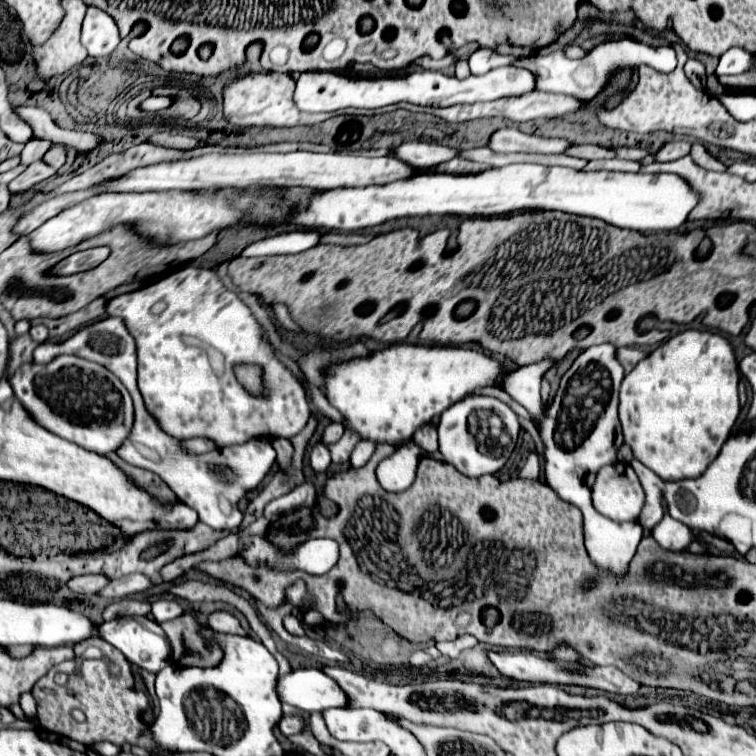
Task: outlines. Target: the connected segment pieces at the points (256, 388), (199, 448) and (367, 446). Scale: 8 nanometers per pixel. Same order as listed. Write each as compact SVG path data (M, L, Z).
M234 365L234 373L236 373L236 379L242 383L242 387L246 387L246 391L250 391L250 395L260 395L260 391L264 389L264 383L260 383L262 367Z
M194 437L194 439L186 439L182 441L182 447L186 447L186 451L190 451L190 455L200 455L200 453L206 453L206 451L212 451L216 445L208 439L200 439L200 437Z
M359 441L351 453L350 467L359 468L363 466L370 459L375 448L376 444L371 441Z

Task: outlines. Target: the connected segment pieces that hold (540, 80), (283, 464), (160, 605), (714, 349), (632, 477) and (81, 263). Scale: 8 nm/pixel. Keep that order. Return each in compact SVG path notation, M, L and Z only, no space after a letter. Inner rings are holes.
M618 39L618 41L604 41L600 45L596 45L594 49L590 49L586 53L586 57L578 60L566 59L561 50L552 52L548 57L522 57L522 59L514 59L514 57L506 57L500 53L494 53L492 49L478 49L476 53L470 55L470 71L474 75L484 75L486 71L494 69L494 67L502 67L502 65L514 65L514 67L524 67L528 71L532 71L536 75L536 89L538 91L546 91L546 93L564 93L574 97L576 101L580 101L582 105L590 103L592 99L596 99L612 81L612 77L624 69L638 69L640 65L648 65L654 67L656 71L662 73L670 73L676 69L676 53L670 45L666 47L650 47L650 45L634 45L632 39Z
M274 439L274 449L278 453L278 465L282 471L288 471L290 463L292 463L292 443L288 439Z
M160 599L156 603L152 603L152 615L158 623L166 623L166 621L172 621L172 619L178 619L182 615L182 607L176 603L176 601L166 601L166 599Z
M686 329L670 337L622 381L620 423L624 441L632 447L634 457L664 481L702 475L738 419L738 381L734 347L722 335Z
M628 463L604 465L592 485L592 501L598 513L610 517L612 521L636 521L642 513L642 503L646 503L646 493L642 493L642 483Z
M104 247L88 249L88 251L82 251L82 253L70 255L68 259L62 261L62 271L58 271L54 267L54 275L72 275L72 273L80 273L80 271L92 269L92 267L100 265L106 257L108 257L108 253L104 251Z

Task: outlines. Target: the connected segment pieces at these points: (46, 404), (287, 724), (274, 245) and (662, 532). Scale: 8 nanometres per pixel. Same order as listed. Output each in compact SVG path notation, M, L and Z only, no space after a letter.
M62 357L62 379L48 377L50 371L42 365L20 365L10 385L22 407L38 425L56 431L58 437L72 441L94 453L110 453L128 437L134 421L132 397L126 387L106 367L80 357Z
M288 715L288 717L282 717L280 723L278 723L280 731L288 737L288 735L296 735L296 733L302 733L304 727L306 727L306 719L302 715Z
M288 231L274 237L260 239L252 243L248 249L242 251L242 257L264 257L264 255L276 255L276 253L302 253L306 249L312 249L320 245L320 233L318 231Z
M664 517L652 529L652 535L668 551L684 551L694 543L694 533L684 523L678 523L670 517Z

